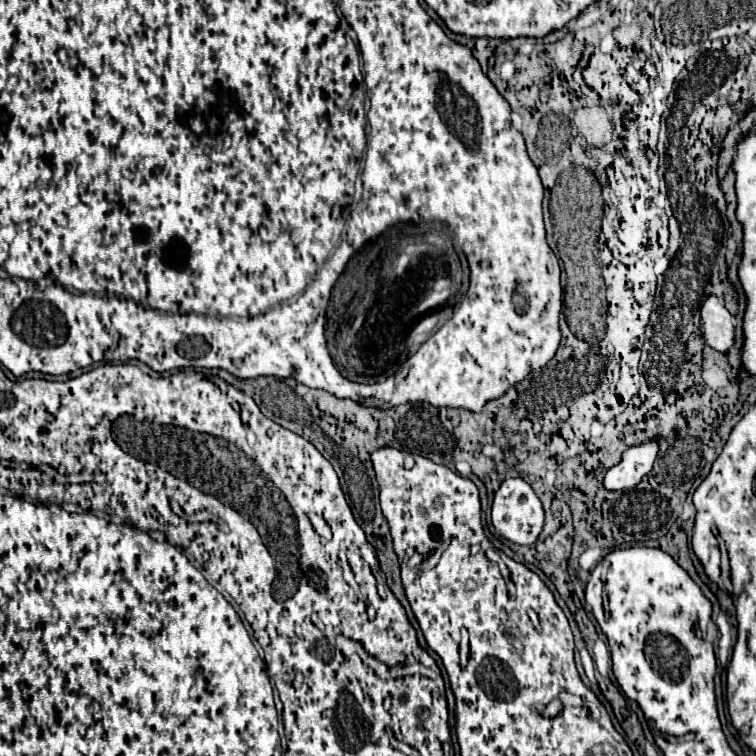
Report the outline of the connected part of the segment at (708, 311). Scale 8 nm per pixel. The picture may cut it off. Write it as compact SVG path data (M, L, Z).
M711 295L701 309L701 329L705 335L705 343L721 353L729 351L735 343L735 323L731 313L725 309L723 301Z

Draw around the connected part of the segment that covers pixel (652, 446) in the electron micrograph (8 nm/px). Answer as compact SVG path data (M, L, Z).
M647 441L639 447L631 447L623 453L623 459L619 465L611 467L605 475L603 485L607 489L631 489L635 487L645 473L651 471L651 465L655 461L655 455L659 451L657 441Z

